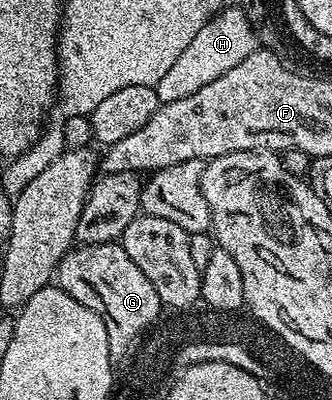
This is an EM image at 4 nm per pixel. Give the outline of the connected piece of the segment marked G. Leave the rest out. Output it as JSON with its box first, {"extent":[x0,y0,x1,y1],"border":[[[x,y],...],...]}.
{"extent":[55,242,161,356],"border":[[[117,242],[81,244],[70,248],[57,266],[55,280],[64,295],[81,298],[81,304],[85,300],[85,290],[89,290],[85,284],[95,286],[99,294],[103,294],[103,298],[107,300],[107,310],[113,316],[113,322],[109,322],[105,328],[109,356],[121,356],[129,340],[132,340],[137,331],[140,331],[149,320],[153,320],[153,315],[159,310],[161,299],[159,294],[155,294],[155,286],[151,286],[143,270],[139,270],[139,266],[135,266],[135,262],[127,258],[127,250],[123,250]]]}

